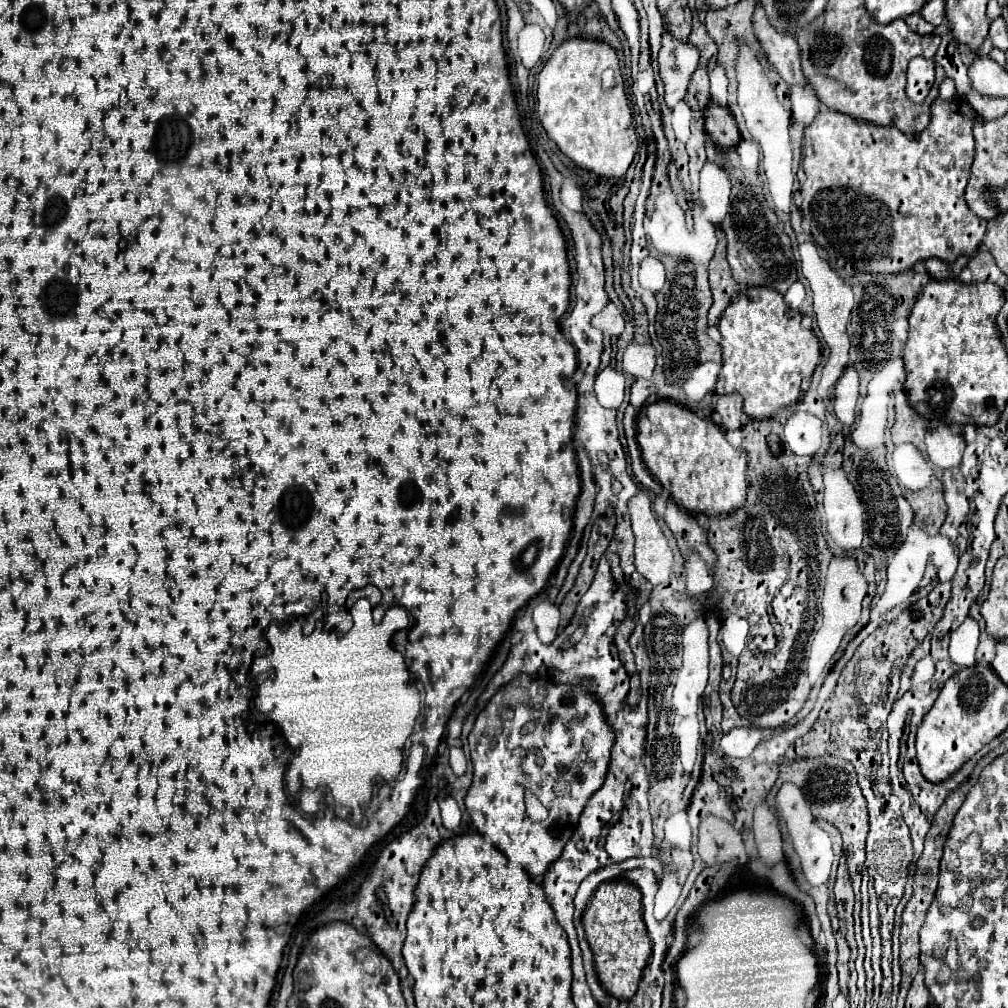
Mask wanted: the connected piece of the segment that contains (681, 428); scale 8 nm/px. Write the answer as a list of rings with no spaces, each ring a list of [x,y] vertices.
[[[660,400],[648,406],[644,418],[640,416],[636,438],[646,468],[682,510],[694,516],[718,516],[732,514],[744,506],[748,488],[746,454],[742,448],[734,448],[712,420],[700,418],[674,402]]]

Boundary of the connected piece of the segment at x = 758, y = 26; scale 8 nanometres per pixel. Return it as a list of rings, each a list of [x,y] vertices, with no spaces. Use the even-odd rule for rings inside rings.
[[[762,8],[754,12],[754,34],[768,58],[768,62],[776,68],[780,78],[788,84],[788,88],[800,84],[806,86],[806,78],[800,68],[800,50],[792,36],[774,30]]]

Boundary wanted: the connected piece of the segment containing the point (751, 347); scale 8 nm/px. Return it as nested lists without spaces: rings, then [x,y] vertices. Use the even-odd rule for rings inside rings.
[[[748,288],[744,290],[736,302],[732,302],[718,324],[722,334],[722,370],[718,374],[716,394],[732,394],[738,392],[744,398],[744,414],[750,418],[772,418],[776,412],[790,408],[802,396],[802,380],[810,378],[820,360],[820,344],[812,330],[802,326],[802,314],[794,312],[784,304],[782,294],[768,288]]]

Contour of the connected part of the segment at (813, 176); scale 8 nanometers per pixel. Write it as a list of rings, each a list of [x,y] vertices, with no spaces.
[[[952,98],[952,100],[936,100],[932,104],[932,118],[926,130],[922,130],[916,136],[902,134],[894,126],[878,126],[878,124],[868,124],[868,122],[858,122],[856,118],[850,118],[848,114],[842,112],[820,112],[814,122],[806,128],[804,132],[804,160],[802,160],[802,170],[804,170],[804,184],[800,188],[802,196],[802,220],[806,224],[806,230],[812,234],[814,242],[820,246],[824,258],[828,264],[836,270],[840,278],[852,278],[856,272],[868,272],[868,274],[900,274],[904,270],[910,270],[916,262],[924,262],[928,258],[940,258],[948,264],[952,264],[958,256],[968,256],[972,258],[976,248],[980,246],[984,234],[986,234],[986,220],[978,218],[966,204],[964,200],[964,188],[968,184],[970,176],[970,164],[974,160],[974,138],[972,138],[972,126],[976,124],[976,112],[972,106],[966,102],[966,98]]]

